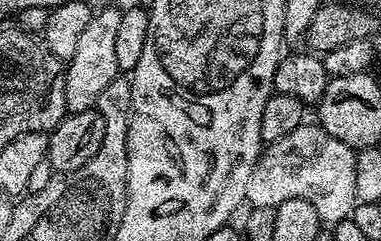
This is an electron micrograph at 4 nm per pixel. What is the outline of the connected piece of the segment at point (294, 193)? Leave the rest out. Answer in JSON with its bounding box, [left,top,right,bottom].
[246,124,356,224]

